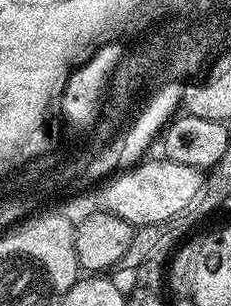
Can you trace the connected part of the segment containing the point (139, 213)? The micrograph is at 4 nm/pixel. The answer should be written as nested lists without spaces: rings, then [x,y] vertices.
[[[166,157],[159,158],[152,159],[149,163],[140,161],[131,169],[113,174],[99,188],[99,206],[111,215],[122,217],[135,228],[159,225],[176,215],[185,214],[190,201],[194,201],[194,193],[198,193],[200,188],[201,172],[190,165],[178,165]]]

